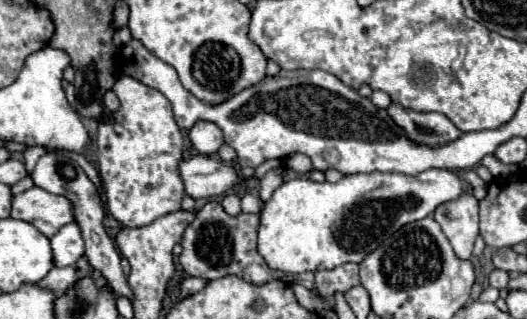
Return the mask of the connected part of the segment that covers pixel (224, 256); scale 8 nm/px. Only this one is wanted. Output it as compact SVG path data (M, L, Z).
M208 201L206 205L202 205L202 209L196 211L194 221L182 233L180 239L182 253L178 257L178 263L186 275L202 277L208 281L222 279L226 275L240 277L242 269L250 263L258 263L264 269L268 269L264 259L256 251L256 229L258 229L258 215L240 213L232 217L222 209L220 203Z

